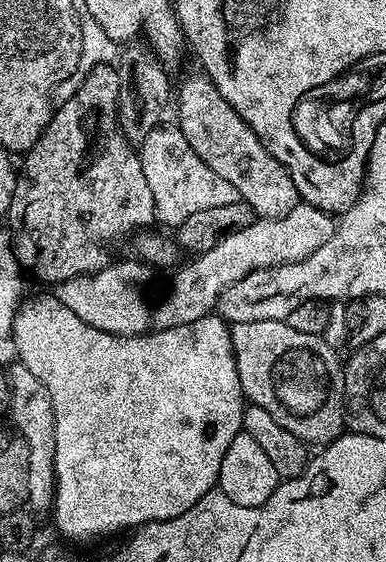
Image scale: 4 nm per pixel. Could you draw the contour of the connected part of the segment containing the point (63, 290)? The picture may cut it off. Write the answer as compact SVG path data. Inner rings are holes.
M133 257L123 263L111 261L94 275L72 277L57 284L56 298L80 321L113 335L145 335L152 323L152 303L146 300L146 286L150 283L152 267L142 259Z

